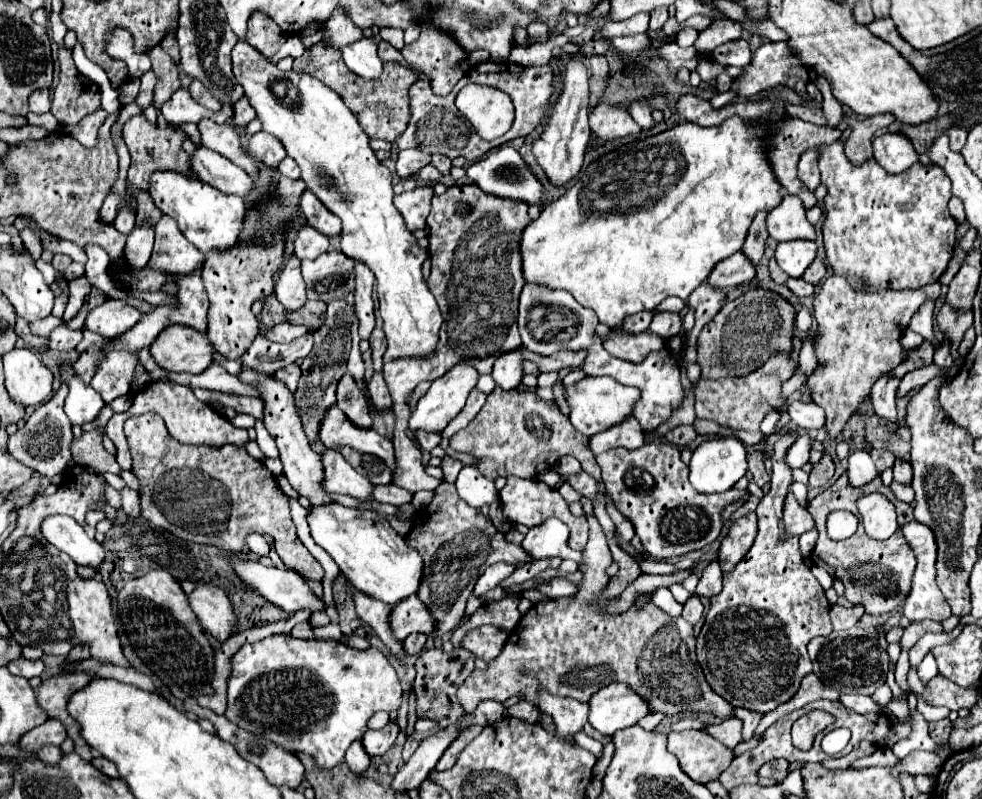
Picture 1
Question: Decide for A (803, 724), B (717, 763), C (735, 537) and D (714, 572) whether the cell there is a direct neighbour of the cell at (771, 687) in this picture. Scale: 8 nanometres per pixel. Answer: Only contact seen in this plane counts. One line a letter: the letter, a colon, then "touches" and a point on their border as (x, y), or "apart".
A: apart
B: apart
C: touches (751, 544)
D: touches (721, 588)

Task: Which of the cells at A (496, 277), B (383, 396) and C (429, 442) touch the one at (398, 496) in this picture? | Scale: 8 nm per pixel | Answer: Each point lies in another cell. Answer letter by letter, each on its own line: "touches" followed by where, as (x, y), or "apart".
A: touches (403, 487)
B: apart
C: apart

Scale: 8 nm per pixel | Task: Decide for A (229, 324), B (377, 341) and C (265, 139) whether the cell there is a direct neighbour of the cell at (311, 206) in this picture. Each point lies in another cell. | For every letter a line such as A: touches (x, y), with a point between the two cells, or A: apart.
A: touches (300, 197)
B: apart
C: apart

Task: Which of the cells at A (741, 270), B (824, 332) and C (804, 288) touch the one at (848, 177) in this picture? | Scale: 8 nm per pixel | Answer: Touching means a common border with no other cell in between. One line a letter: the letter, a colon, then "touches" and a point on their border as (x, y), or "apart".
A: apart
B: touches (882, 290)
C: apart

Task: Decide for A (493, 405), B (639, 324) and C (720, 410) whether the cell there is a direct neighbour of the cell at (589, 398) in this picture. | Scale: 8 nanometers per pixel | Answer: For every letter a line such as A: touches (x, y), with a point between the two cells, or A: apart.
A: touches (577, 429)
B: apart
C: apart

